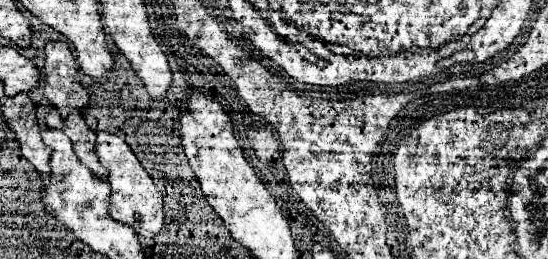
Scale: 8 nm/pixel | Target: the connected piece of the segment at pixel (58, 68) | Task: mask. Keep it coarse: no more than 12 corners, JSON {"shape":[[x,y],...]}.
{"shape":[[65,42],[45,44],[43,94],[63,116],[89,104]]}

